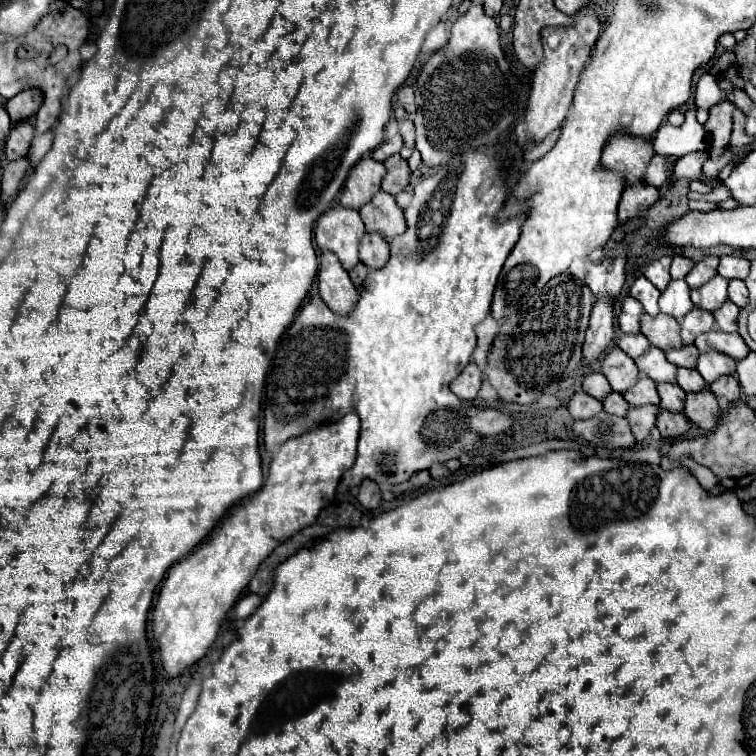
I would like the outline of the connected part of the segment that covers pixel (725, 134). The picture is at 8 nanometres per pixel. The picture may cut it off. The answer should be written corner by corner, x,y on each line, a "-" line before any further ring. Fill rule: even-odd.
728,99
716,103
708,111
710,117
704,123
704,129
708,133
710,159
718,159
720,155
724,155
724,151
728,147
730,133
732,133
732,111
734,111
734,103
730,103

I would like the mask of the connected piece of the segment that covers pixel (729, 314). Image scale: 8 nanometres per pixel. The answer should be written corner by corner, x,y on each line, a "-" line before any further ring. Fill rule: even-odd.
726,301
722,311
718,311
716,317
716,323
718,323
718,329
724,331
724,333
736,333
738,331
738,325
736,325
736,319
738,319
738,307
734,307
734,303

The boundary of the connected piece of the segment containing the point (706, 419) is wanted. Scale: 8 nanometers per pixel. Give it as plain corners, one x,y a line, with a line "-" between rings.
708,389
700,391
700,393
688,393
684,415
688,417
688,421
696,423
700,429
712,431
714,425
718,423
718,417
720,417
718,401

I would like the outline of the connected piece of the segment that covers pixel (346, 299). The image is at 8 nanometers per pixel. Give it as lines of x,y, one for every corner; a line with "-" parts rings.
328,251
320,255
320,269
318,269
318,289
322,301
330,307
336,315
350,315
358,303
358,291
350,281
346,269
338,263
336,255

